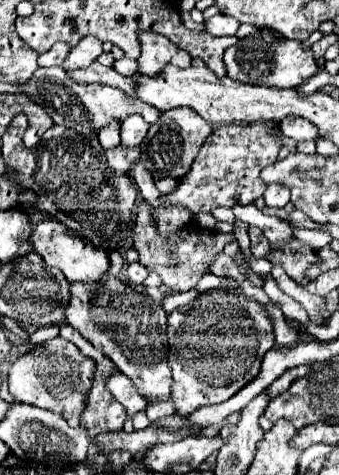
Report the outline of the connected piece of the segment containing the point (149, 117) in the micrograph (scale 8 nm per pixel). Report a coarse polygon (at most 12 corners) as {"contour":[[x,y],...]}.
{"contour":[[38,67],[18,91],[56,125],[90,137],[112,119],[160,111],[108,85],[76,85]]}

